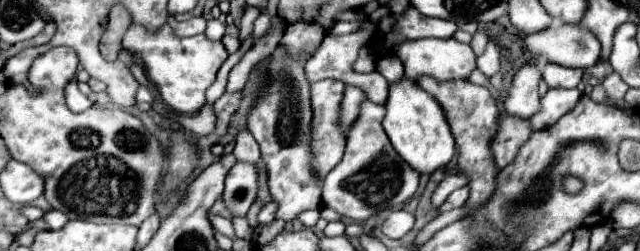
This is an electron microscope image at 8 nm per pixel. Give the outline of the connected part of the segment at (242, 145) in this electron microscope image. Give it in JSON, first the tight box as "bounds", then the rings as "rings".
{"bounds":[234,131,260,163],"rings":[[[248,131],[238,133],[238,137],[236,137],[236,147],[234,147],[234,157],[236,157],[238,163],[260,161],[258,143],[254,141],[254,137],[252,137]]]}

